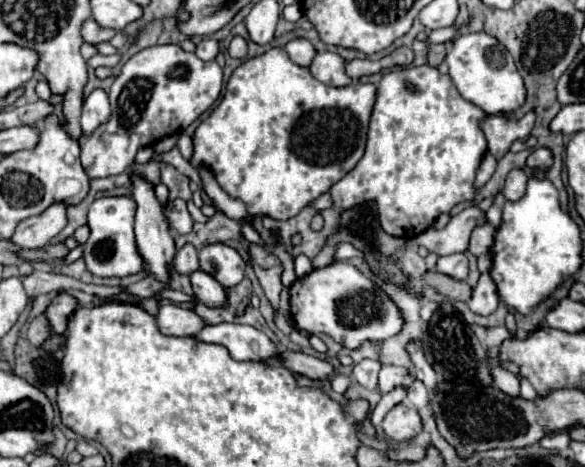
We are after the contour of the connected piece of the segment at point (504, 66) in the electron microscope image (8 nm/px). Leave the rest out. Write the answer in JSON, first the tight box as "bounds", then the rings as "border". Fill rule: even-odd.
{"bounds":[445,32,525,114],"border":[[[469,32],[461,38],[455,38],[447,50],[445,62],[449,66],[449,76],[461,96],[487,114],[513,112],[525,102],[525,84],[519,76],[513,56],[507,52],[497,38],[485,32]]]}

